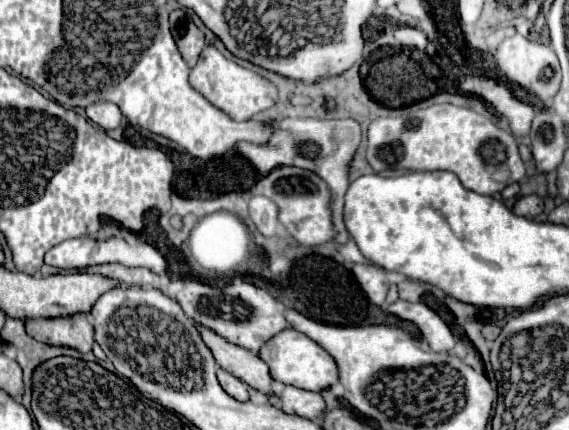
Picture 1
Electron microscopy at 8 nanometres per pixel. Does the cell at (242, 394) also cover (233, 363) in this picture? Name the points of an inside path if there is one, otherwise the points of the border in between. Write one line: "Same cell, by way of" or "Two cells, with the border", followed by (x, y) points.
Two cells, with the border (217, 366), (220, 366), (224, 371), (228, 371), (228, 373), (237, 377), (246, 385), (249, 385), (251, 391)

